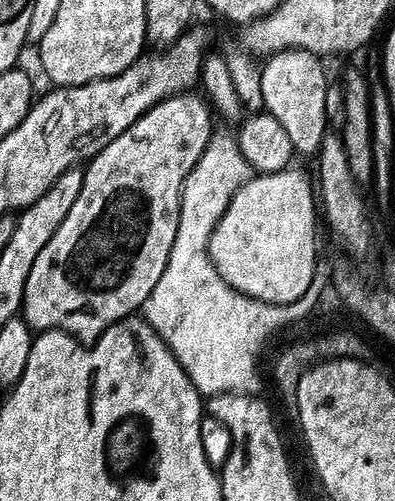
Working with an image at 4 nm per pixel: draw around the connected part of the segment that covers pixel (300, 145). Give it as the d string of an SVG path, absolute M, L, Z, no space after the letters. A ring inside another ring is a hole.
M294 47L290 51L277 51L261 64L264 108L284 125L299 156L313 156L328 130L324 109L328 76L322 63L323 60L311 51Z

